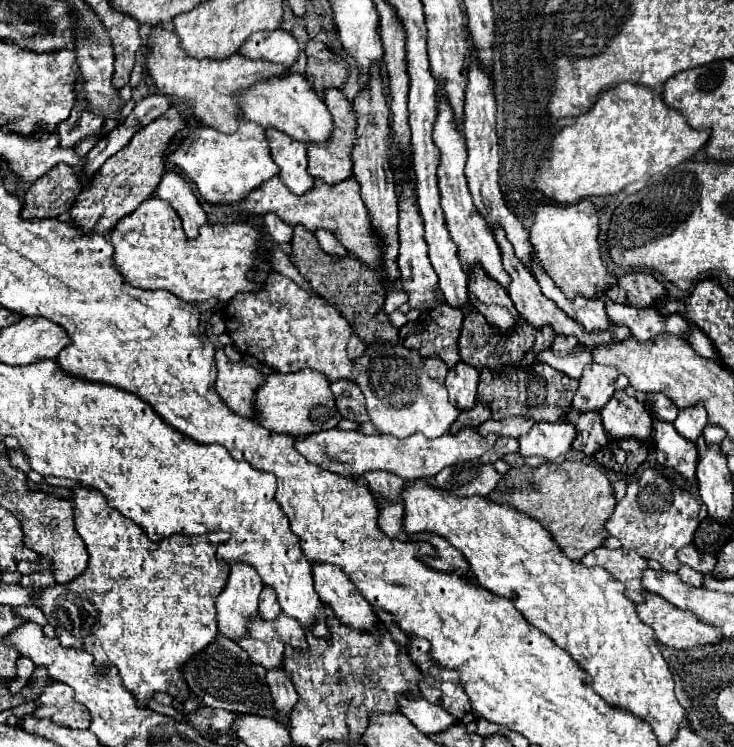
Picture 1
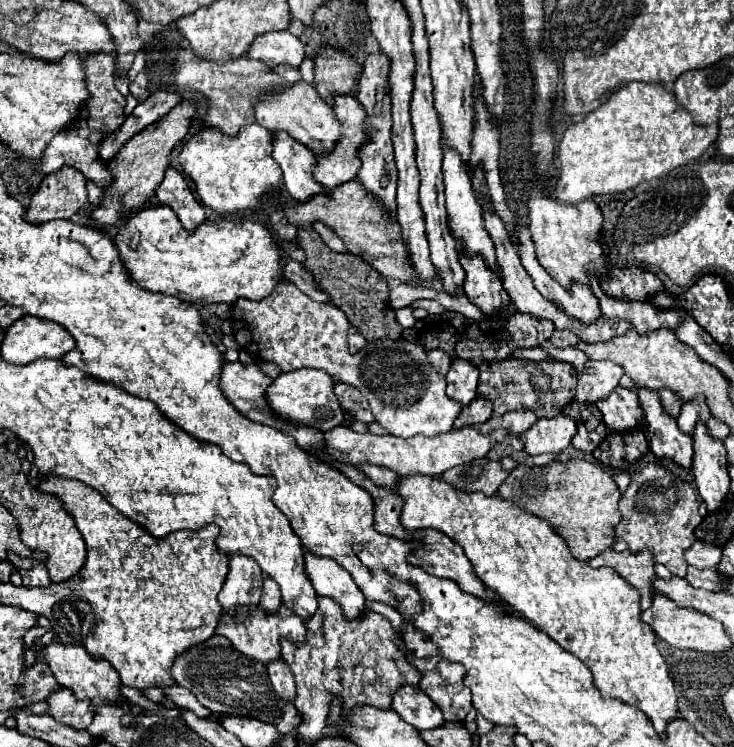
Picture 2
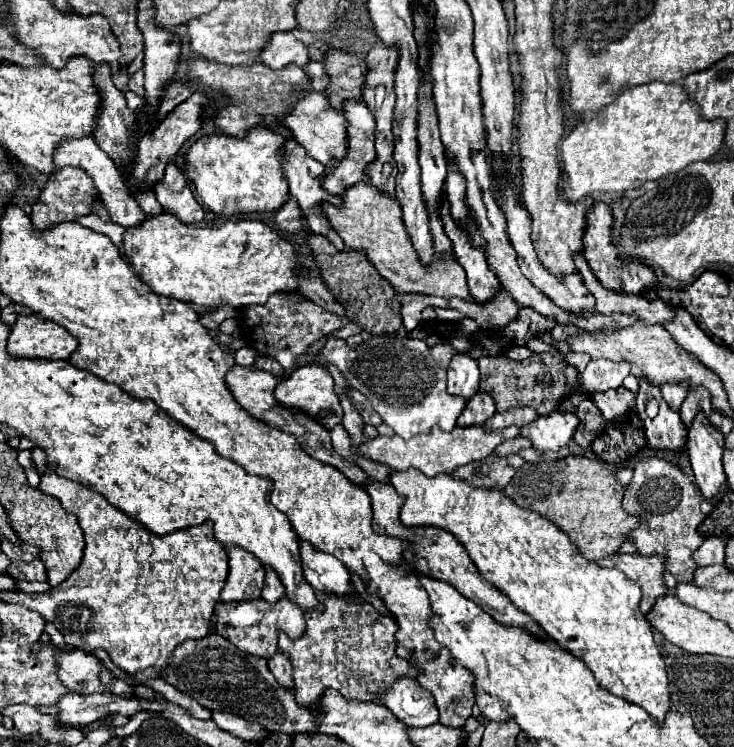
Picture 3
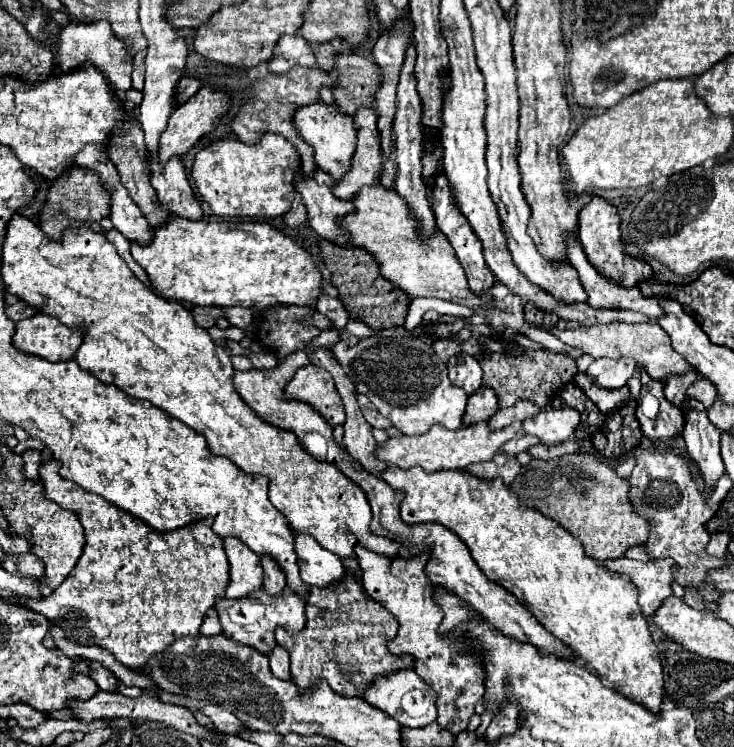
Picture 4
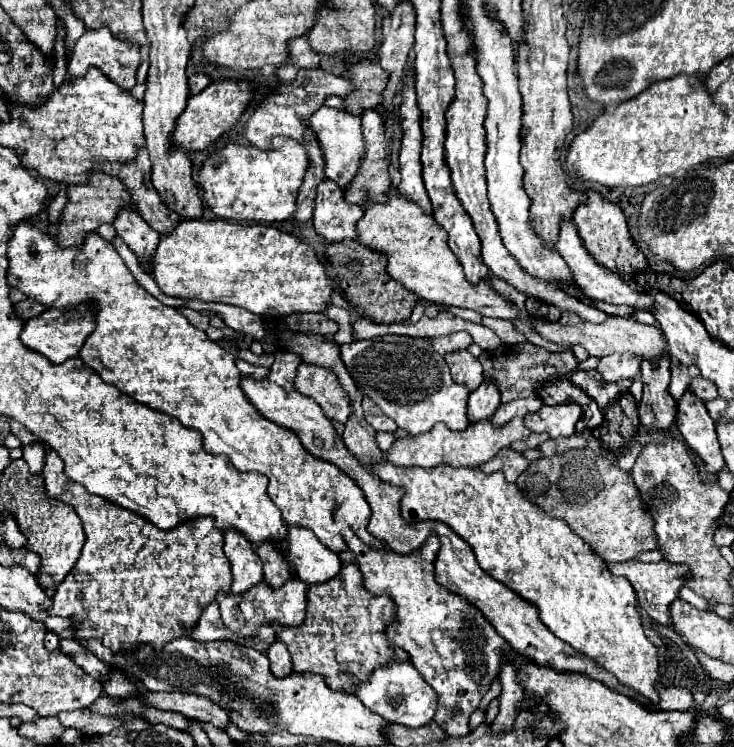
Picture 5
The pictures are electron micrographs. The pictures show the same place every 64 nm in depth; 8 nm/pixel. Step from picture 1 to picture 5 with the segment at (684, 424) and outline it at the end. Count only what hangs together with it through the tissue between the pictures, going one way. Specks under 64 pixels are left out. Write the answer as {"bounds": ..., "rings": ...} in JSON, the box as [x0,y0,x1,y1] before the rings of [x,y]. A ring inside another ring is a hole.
{"bounds":[690,376,718,402],"rings":[[[694,376],[694,378],[692,378],[692,382],[690,382],[690,388],[692,388],[692,392],[694,392],[700,400],[704,400],[704,402],[714,400],[714,398],[718,396],[716,386],[714,386],[710,380],[702,378],[702,376]]]}

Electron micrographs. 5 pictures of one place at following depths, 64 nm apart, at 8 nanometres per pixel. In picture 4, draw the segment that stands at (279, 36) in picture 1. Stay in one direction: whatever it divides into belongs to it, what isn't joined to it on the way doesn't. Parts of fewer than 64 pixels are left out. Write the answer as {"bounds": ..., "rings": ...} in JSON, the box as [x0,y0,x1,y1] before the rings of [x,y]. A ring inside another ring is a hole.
{"bounds":[268,34,316,74],"rings":[[[298,34],[280,38],[280,46],[276,46],[276,58],[268,62],[268,68],[274,74],[286,74],[294,66],[316,66],[316,58],[310,44]]]}

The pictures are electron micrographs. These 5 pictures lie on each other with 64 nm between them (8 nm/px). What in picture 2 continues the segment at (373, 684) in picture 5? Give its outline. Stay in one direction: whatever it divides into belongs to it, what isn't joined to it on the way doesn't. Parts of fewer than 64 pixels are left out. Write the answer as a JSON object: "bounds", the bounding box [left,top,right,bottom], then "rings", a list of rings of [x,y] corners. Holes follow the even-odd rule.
{"bounds":[392,684,444,730],"rings":[[[408,684],[400,686],[400,690],[394,692],[392,710],[416,730],[432,730],[444,724],[440,708],[420,688]]]}

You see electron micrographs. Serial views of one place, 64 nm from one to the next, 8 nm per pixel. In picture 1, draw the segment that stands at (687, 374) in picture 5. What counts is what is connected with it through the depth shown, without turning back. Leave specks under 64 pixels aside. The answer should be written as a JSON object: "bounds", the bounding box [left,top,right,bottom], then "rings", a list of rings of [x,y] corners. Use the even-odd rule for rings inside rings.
{"bounds":[648,394,678,422],"rings":[[[648,394],[648,404],[652,406],[652,412],[662,420],[662,422],[674,422],[678,416],[678,406],[666,396],[666,394]]]}

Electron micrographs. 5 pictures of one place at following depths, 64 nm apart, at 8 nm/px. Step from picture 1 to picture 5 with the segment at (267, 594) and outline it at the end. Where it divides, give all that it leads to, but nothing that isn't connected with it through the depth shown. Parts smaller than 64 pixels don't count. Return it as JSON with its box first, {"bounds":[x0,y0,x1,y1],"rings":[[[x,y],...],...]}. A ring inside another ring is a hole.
{"bounds":[256,542,290,588],"rings":[[[274,542],[260,544],[256,548],[256,554],[260,556],[260,560],[264,564],[264,580],[272,588],[282,586],[290,578],[290,566],[288,566],[284,554],[280,552],[280,548]]]}

